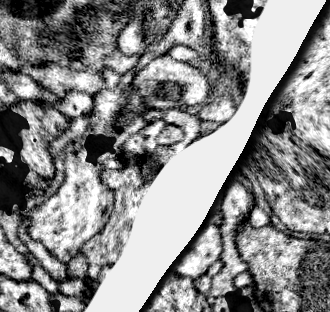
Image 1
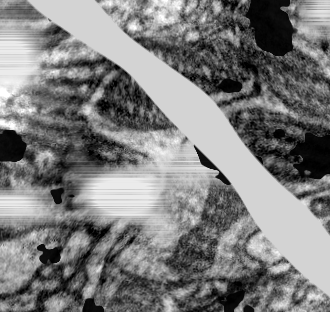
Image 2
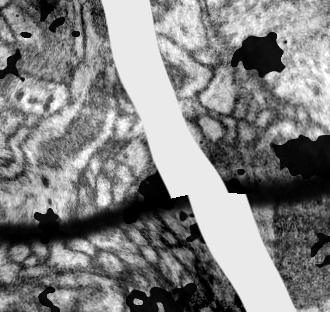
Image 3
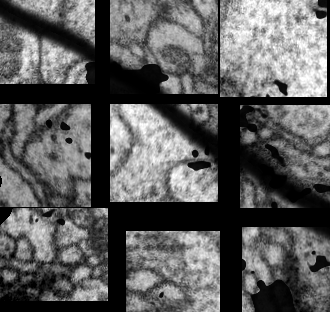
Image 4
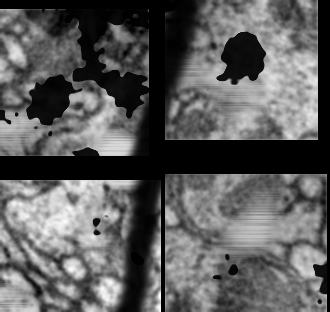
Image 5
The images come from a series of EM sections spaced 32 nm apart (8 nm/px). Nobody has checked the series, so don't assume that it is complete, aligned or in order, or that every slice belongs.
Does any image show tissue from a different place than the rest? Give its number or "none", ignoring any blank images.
2

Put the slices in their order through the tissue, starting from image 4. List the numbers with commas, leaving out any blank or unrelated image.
4, 1, 5, 3

